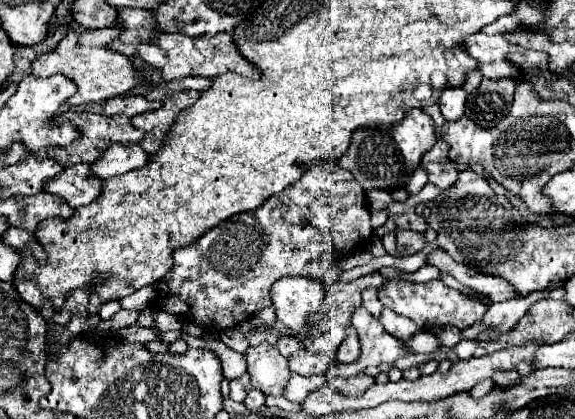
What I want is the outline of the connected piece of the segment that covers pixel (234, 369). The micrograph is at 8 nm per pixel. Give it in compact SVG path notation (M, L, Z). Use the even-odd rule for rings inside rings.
M183 334L183 340L187 342L189 348L207 348L211 352L217 354L217 358L221 360L221 368L223 368L223 376L227 380L233 380L238 378L242 374L247 372L247 361L243 354L237 354L229 348L223 346L221 340L207 340L207 338L193 338L193 336L187 336Z

